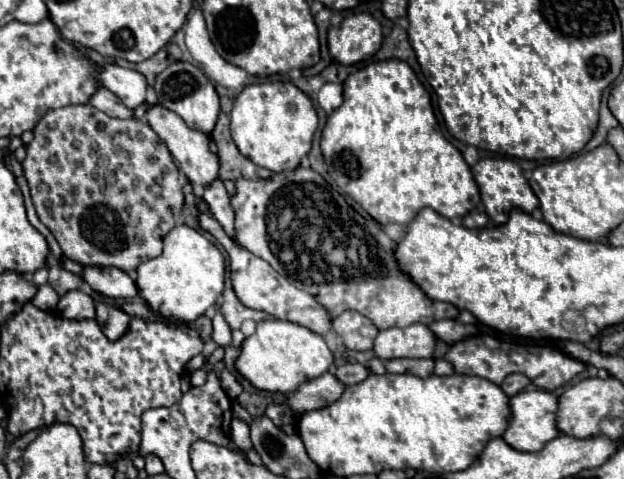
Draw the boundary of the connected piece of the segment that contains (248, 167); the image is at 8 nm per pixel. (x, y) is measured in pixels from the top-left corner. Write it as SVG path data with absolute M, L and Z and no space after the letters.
M220 112L216 128L210 134L210 138L218 146L218 160L220 160L218 178L220 180L238 180L242 176L244 178L268 178L268 176L272 176L270 170L256 166L254 162L250 162L246 156L242 156L238 152L234 140L230 138L228 124L230 124L228 116L224 112Z

